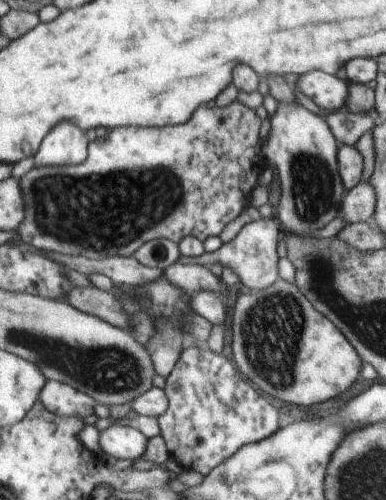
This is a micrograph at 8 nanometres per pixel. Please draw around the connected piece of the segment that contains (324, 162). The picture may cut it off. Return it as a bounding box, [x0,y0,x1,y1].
[262,102,347,233]

